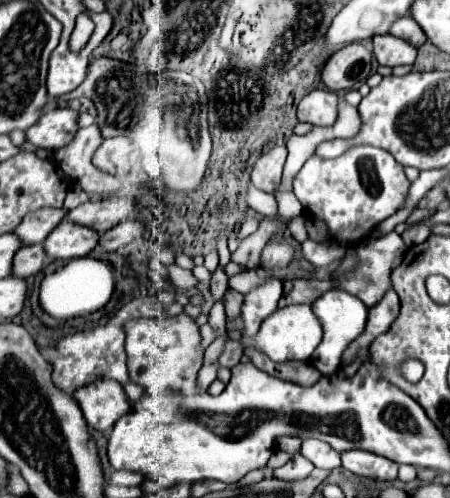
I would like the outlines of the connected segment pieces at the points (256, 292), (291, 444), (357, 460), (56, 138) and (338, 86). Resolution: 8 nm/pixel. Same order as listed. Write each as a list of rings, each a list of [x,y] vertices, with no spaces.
[[[272,278],[260,288],[254,288],[244,296],[242,304],[242,320],[244,320],[244,336],[254,336],[264,318],[268,318],[276,308],[282,296],[282,282]]]
[[[278,438],[278,448],[284,452],[290,452],[290,454],[300,452],[300,444],[302,444],[300,438]]]
[[[364,450],[344,452],[342,466],[356,476],[364,476],[364,478],[372,478],[372,480],[386,482],[386,480],[398,478],[398,464],[396,462],[392,462],[388,458],[380,458],[378,454],[364,452]]]
[[[56,108],[46,112],[34,126],[28,128],[26,140],[44,150],[56,150],[66,146],[76,134],[78,112],[72,108]]]
[[[348,44],[326,60],[326,64],[322,66],[322,82],[332,92],[350,90],[366,82],[366,78],[370,76],[370,62],[370,50],[364,44]]]

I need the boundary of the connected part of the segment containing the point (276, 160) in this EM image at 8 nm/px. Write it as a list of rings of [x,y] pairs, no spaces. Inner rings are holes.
[[[274,146],[270,152],[262,154],[252,170],[252,184],[262,192],[276,192],[280,186],[282,168],[286,162],[286,146]]]

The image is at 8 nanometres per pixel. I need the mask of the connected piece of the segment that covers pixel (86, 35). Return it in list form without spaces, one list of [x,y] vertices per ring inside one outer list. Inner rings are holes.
[[[84,14],[78,16],[76,28],[74,28],[72,36],[70,36],[70,50],[80,52],[80,50],[88,44],[92,32],[94,32],[94,22],[92,22],[88,16],[84,16]]]

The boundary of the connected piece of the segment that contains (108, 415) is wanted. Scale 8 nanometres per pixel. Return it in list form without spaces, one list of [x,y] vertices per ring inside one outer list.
[[[96,380],[74,392],[84,418],[94,430],[110,430],[114,422],[130,410],[130,400],[126,398],[122,384],[116,380]]]

